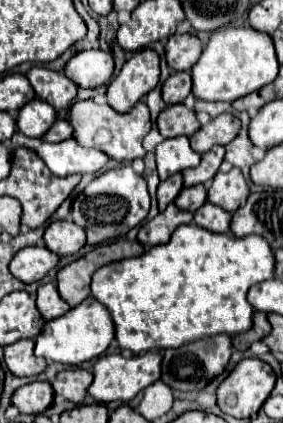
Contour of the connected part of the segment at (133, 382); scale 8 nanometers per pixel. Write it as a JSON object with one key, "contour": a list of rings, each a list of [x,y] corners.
{"contour":[[[154,350],[150,352],[144,352],[142,356],[130,356],[130,358],[124,358],[122,354],[108,354],[108,356],[102,356],[98,358],[98,362],[94,364],[94,382],[90,384],[88,392],[90,396],[100,402],[100,404],[106,404],[106,402],[114,402],[114,400],[120,400],[120,402],[128,402],[132,400],[140,390],[144,390],[146,386],[150,386],[152,382],[156,382],[160,378],[160,354],[156,354]]]}

